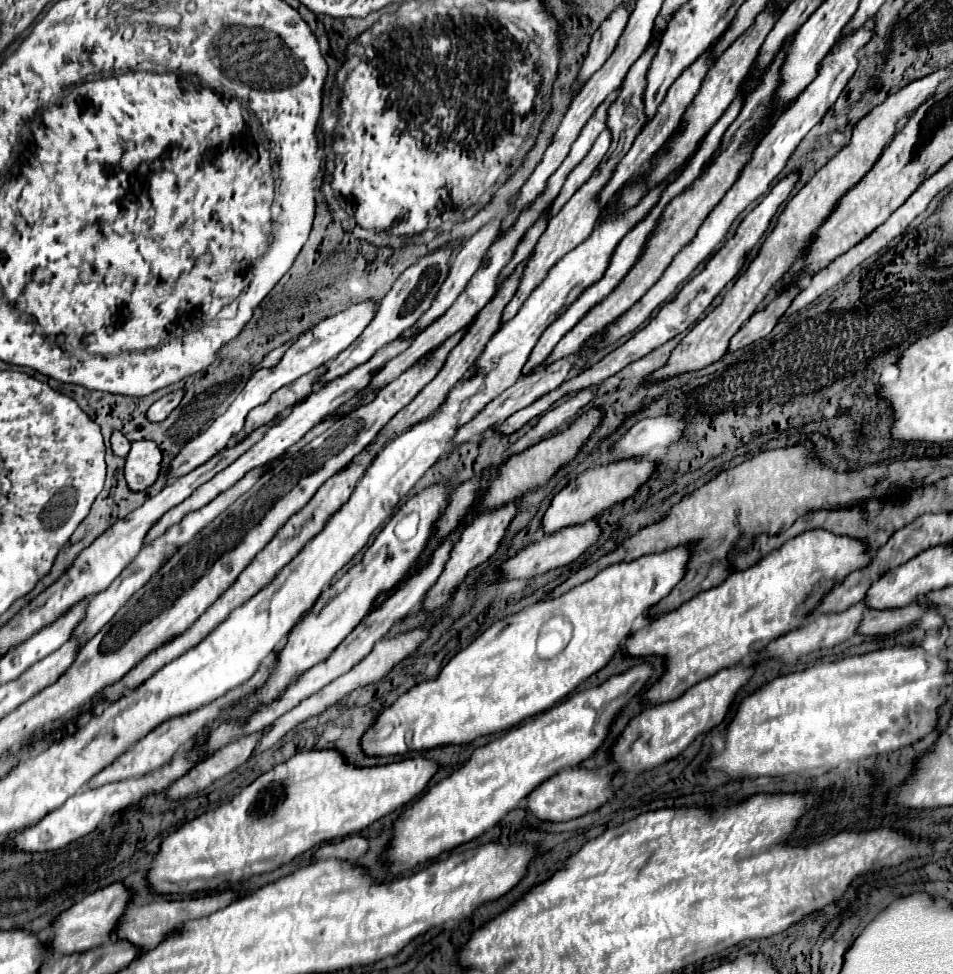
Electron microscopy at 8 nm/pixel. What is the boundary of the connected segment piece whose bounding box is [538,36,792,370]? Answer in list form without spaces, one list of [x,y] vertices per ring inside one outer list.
[[[792,36],[784,44],[782,52],[776,56],[772,66],[762,76],[760,86],[752,94],[748,94],[746,106],[742,106],[742,114],[738,114],[738,118],[730,124],[730,130],[726,130],[726,134],[722,136],[722,146],[718,146],[718,154],[714,154],[712,162],[708,162],[706,170],[702,170],[702,178],[698,178],[698,182],[694,182],[694,186],[690,186],[690,190],[684,190],[682,194],[678,194],[678,198],[674,198],[674,202],[670,202],[670,206],[666,206],[666,210],[662,212],[664,226],[662,226],[662,222],[658,222],[658,234],[654,234],[654,238],[650,238],[650,246],[646,246],[646,254],[642,254],[642,258],[638,258],[638,262],[634,264],[634,270],[630,270],[630,274],[626,274],[626,278],[622,278],[622,282],[614,288],[614,292],[610,292],[602,302],[598,302],[598,306],[594,306],[586,314],[586,318],[582,318],[582,322],[578,322],[574,326],[574,330],[564,334],[564,338],[550,352],[550,358],[546,358],[546,362],[542,362],[542,366],[538,366],[538,370],[546,370],[546,366],[550,366],[550,362],[554,362],[554,358],[564,358],[566,354],[578,352],[590,336],[594,336],[596,332],[602,332],[614,318],[624,314],[662,276],[666,266],[672,262],[674,254],[678,254],[680,248],[686,246],[694,238],[694,234],[700,228],[700,224],[704,222],[704,218],[722,200],[726,190],[736,182],[740,170],[750,160],[752,150],[760,142],[760,136],[756,134],[756,130],[770,116],[770,100],[778,86],[778,70],[780,70],[780,64],[784,62],[784,52],[786,52],[790,40],[792,40]]]

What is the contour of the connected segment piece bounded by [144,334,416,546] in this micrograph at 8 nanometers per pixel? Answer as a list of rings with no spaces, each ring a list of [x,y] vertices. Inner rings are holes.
[[[402,334],[398,336],[398,340],[394,342],[388,342],[386,346],[382,346],[382,350],[378,350],[378,354],[374,354],[374,358],[370,358],[370,362],[364,362],[362,366],[356,366],[354,370],[350,370],[350,374],[342,374],[342,378],[334,378],[334,382],[328,382],[326,386],[320,386],[318,390],[314,390],[304,402],[300,402],[298,406],[294,406],[292,410],[286,410],[286,414],[282,414],[282,418],[278,418],[278,422],[274,422],[274,426],[264,434],[264,438],[260,442],[256,442],[250,450],[246,450],[246,454],[242,454],[240,458],[236,458],[226,470],[218,472],[210,482],[202,484],[198,490],[194,490],[194,494],[190,494],[190,498],[186,498],[182,504],[174,506],[172,510],[168,510],[154,526],[152,530],[148,530],[146,534],[146,542],[144,546],[150,546],[150,542],[154,542],[154,538],[160,538],[162,534],[166,534],[166,530],[170,526],[174,526],[174,522],[180,522],[186,514],[190,514],[190,510],[198,510],[198,506],[206,506],[206,502],[210,502],[210,498],[214,498],[214,494],[222,494],[222,490],[228,490],[230,486],[234,486],[234,482],[238,482],[238,478],[242,478],[244,474],[248,474],[250,470],[254,470],[254,466],[264,466],[268,464],[270,460],[278,458],[284,454],[284,450],[292,444],[296,444],[308,430],[312,430],[316,424],[320,424],[328,414],[336,412],[342,404],[346,404],[348,400],[352,400],[356,394],[360,394],[368,384],[370,384],[370,378],[382,370],[382,366],[402,354],[404,350],[408,350],[408,346],[412,346],[416,334],[412,334],[410,338],[402,338]]]

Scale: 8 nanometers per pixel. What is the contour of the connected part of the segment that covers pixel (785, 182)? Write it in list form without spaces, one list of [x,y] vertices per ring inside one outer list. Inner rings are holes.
[[[790,172],[790,174],[786,174],[786,176],[772,188],[772,192],[770,192],[770,194],[742,220],[742,224],[738,226],[734,238],[730,238],[730,240],[710,258],[710,262],[706,264],[706,268],[704,268],[698,276],[694,276],[694,278],[678,292],[678,296],[676,296],[672,302],[668,302],[668,304],[664,304],[664,306],[660,308],[660,312],[656,314],[656,318],[652,318],[650,324],[648,324],[646,328],[642,328],[642,330],[640,330],[638,334],[634,334],[628,342],[624,342],[622,346],[618,346],[618,348],[616,348],[614,352],[610,352],[608,356],[604,356],[598,364],[586,368],[584,372],[580,372],[580,374],[574,376],[574,378],[568,378],[562,386],[558,386],[558,390],[552,390],[550,394],[544,394],[542,398],[538,398],[538,402],[532,402],[528,408],[518,410],[516,414],[512,414],[508,420],[504,420],[504,422],[498,426],[498,436],[510,436],[510,434],[514,434],[514,432],[520,430],[524,424],[528,424],[532,418],[536,418],[536,416],[540,416],[542,412],[550,410],[550,408],[554,406],[554,402],[558,402],[560,398],[570,396],[570,394],[576,394],[578,390],[584,390],[586,386],[604,382],[606,378],[614,376],[614,374],[620,372],[624,366],[628,366],[630,362],[634,362],[634,360],[638,360],[638,358],[650,354],[652,350],[656,350],[658,346],[662,346],[664,342],[668,342],[670,338],[674,338],[676,334],[680,334],[680,332],[684,332],[686,328],[690,328],[690,326],[700,318],[700,314],[710,306],[710,302],[714,300],[714,296],[738,274],[738,270],[740,270],[742,264],[744,264],[746,254],[748,254],[750,248],[760,240],[760,236],[766,232],[766,228],[768,228],[772,216],[776,214],[778,206],[788,198],[788,194],[790,194],[792,188],[796,186],[798,178],[800,178],[800,172]]]

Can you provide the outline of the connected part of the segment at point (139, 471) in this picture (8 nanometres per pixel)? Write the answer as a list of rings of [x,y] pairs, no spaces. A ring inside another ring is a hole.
[[[138,440],[132,442],[132,448],[126,456],[126,482],[130,490],[142,492],[148,486],[154,484],[160,472],[160,462],[162,454],[158,446],[150,440]]]

